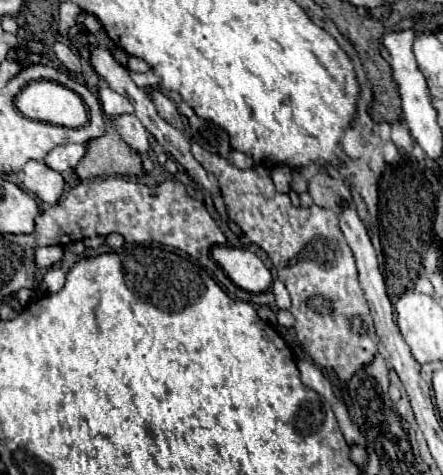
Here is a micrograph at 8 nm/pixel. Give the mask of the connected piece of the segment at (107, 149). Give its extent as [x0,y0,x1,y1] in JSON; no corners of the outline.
[76,121,142,179]

